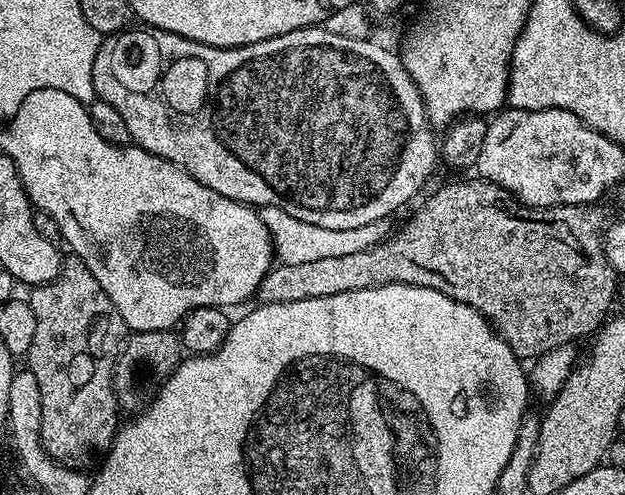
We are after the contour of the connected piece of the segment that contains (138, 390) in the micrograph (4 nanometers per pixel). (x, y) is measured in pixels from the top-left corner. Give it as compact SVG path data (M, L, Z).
M173 331L133 333L119 348L118 357L114 359L114 396L119 409L126 411L127 408L130 414L145 409L162 387L162 382L174 373L183 356L182 341Z

